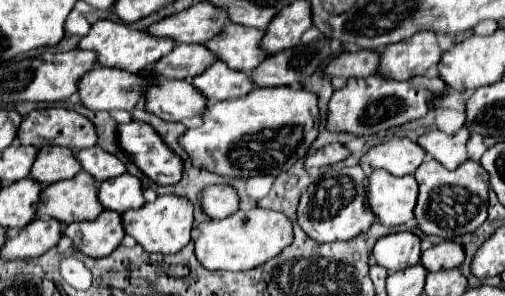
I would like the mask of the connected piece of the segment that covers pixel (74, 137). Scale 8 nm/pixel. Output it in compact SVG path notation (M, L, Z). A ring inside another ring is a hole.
M42 108L42 110L32 110L26 118L22 118L16 138L22 146L64 146L70 150L82 150L82 148L90 148L96 144L96 130L92 126L92 122L72 110L64 110L64 108Z

